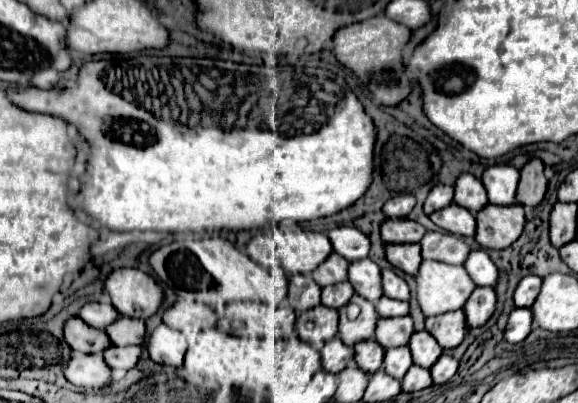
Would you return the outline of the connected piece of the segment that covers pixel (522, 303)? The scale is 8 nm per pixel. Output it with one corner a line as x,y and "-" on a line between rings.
524,276
520,278
514,294
512,294
512,300
514,300
514,306
520,306
520,308
528,308
534,298
536,298
536,290
540,288
540,282
542,278
536,278
536,276

